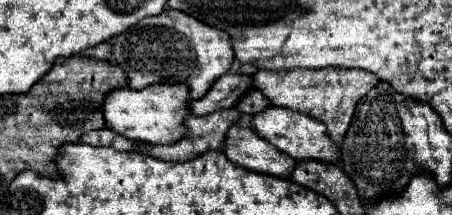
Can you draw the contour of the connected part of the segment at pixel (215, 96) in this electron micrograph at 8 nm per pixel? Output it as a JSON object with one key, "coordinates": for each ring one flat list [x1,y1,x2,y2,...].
{"coordinates":[[225,73,219,77,213,87,207,91,205,97,191,101,189,113,191,115,207,115,223,109,231,109,237,99,251,87,251,77,241,73]]}

